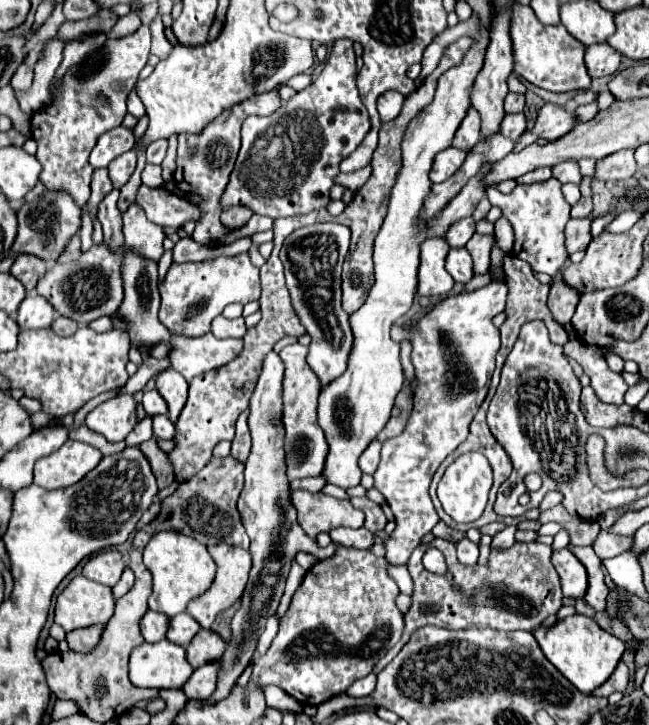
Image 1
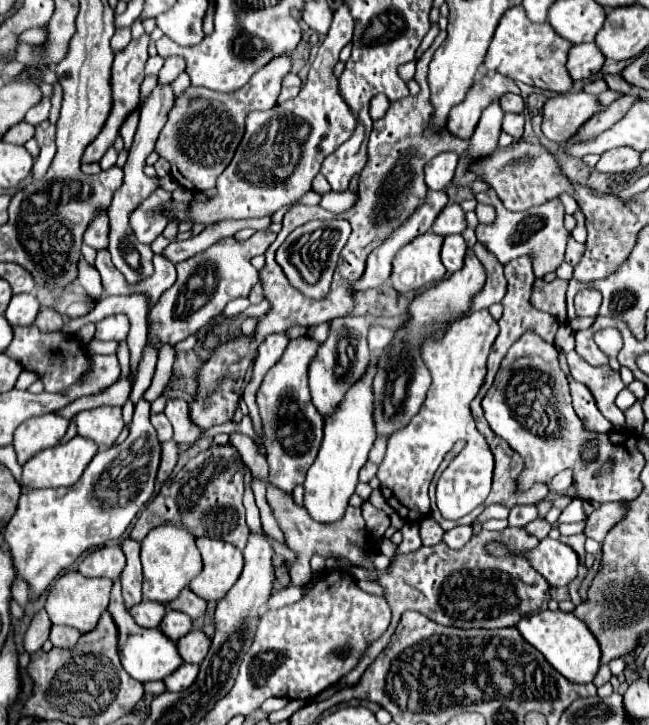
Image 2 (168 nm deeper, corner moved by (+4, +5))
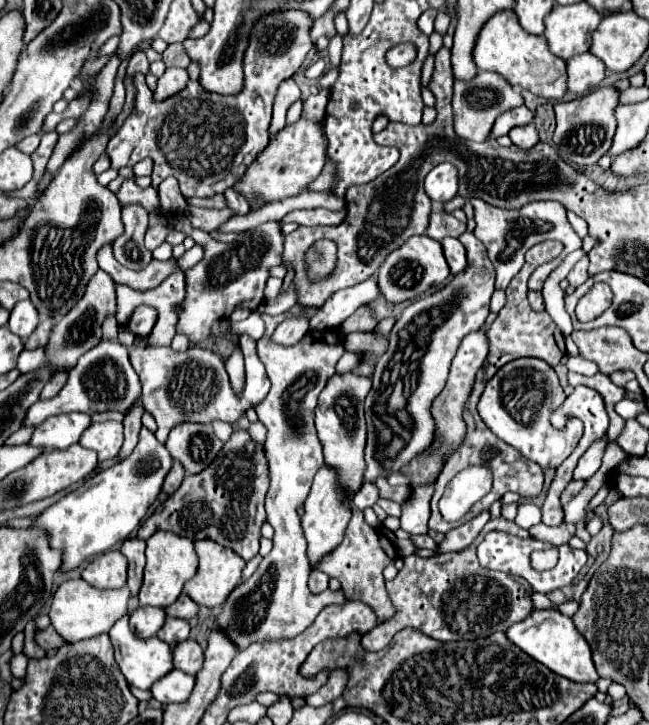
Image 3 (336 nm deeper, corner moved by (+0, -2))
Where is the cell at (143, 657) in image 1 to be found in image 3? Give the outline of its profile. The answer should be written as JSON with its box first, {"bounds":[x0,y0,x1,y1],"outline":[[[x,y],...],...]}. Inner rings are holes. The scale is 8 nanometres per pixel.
{"bounds":[109,617,173,689],"outline":[[[123,617],[119,619],[111,631],[109,637],[113,641],[115,647],[115,661],[123,673],[123,677],[127,679],[129,685],[135,685],[139,689],[149,689],[157,679],[161,679],[163,675],[167,675],[173,669],[173,657],[171,657],[171,647],[167,643],[163,643],[161,639],[153,637],[153,641],[145,641],[139,639],[131,629],[129,629],[129,619]]]}

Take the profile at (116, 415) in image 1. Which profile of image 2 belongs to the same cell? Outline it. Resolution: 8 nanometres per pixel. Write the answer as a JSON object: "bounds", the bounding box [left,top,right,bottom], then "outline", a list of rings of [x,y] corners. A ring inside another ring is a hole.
{"bounds":[75,406,125,448],"outline":[[[99,406],[93,410],[83,410],[75,418],[77,434],[95,440],[99,446],[111,448],[123,430],[125,422],[121,416],[121,406]]]}

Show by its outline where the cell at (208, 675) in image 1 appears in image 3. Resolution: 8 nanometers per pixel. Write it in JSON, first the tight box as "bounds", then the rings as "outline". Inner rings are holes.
{"bounds":[149,669,195,705],"outline":[[[173,669],[173,671],[169,671],[169,675],[161,677],[157,683],[153,683],[149,693],[161,705],[183,703],[185,699],[189,699],[189,695],[193,691],[193,685],[195,685],[193,675],[187,675],[187,673],[179,671],[179,669]]]}

